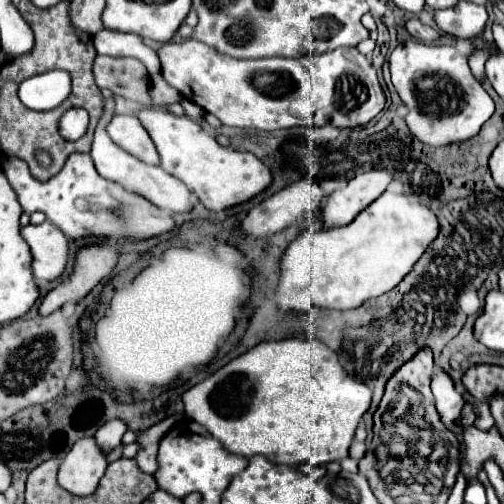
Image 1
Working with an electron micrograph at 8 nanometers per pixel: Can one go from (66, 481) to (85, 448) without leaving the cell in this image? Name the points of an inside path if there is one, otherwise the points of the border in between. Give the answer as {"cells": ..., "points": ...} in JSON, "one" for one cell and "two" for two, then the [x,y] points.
{"cells":"one","points":[[79,466]]}

